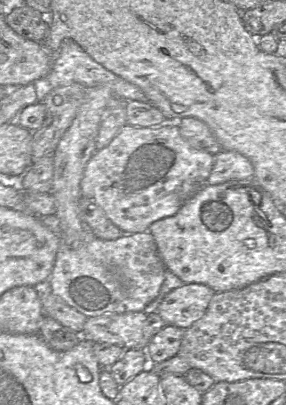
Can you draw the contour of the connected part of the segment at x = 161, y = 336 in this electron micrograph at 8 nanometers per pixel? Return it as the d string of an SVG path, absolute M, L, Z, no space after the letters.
M166 325L157 332L146 346L150 363L160 363L175 356L179 352L184 330L174 325Z

